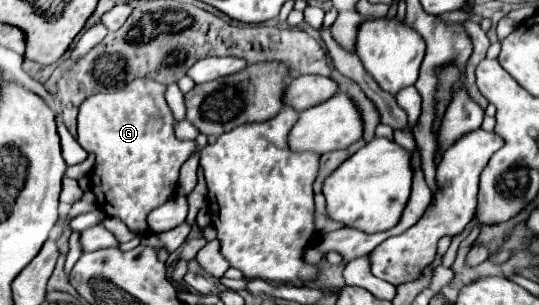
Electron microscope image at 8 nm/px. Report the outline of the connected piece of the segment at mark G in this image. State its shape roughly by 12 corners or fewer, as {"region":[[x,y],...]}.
{"region":[[133,80],[79,110],[97,206],[135,234],[195,142],[165,86]]}

